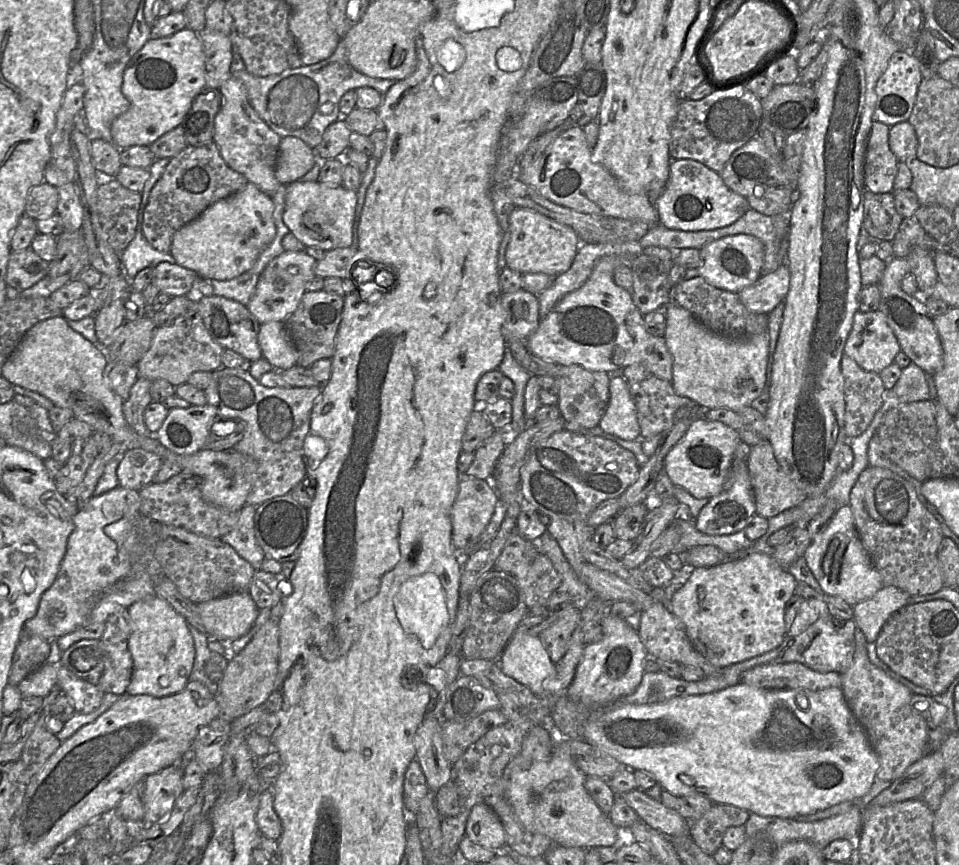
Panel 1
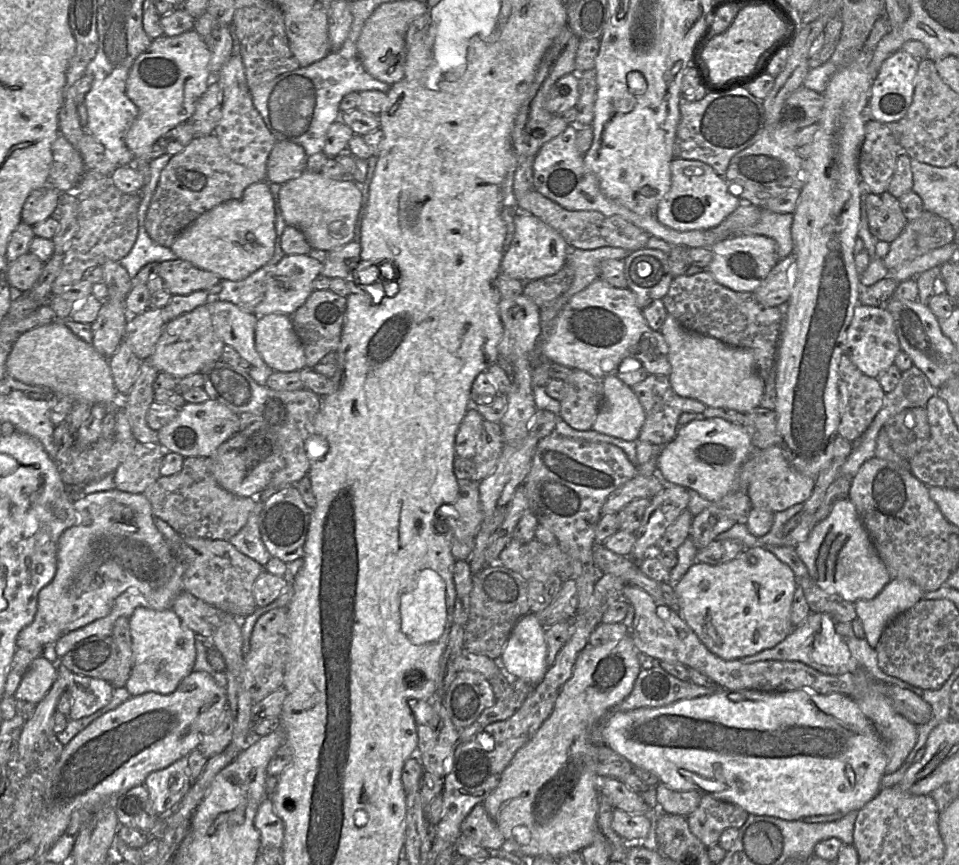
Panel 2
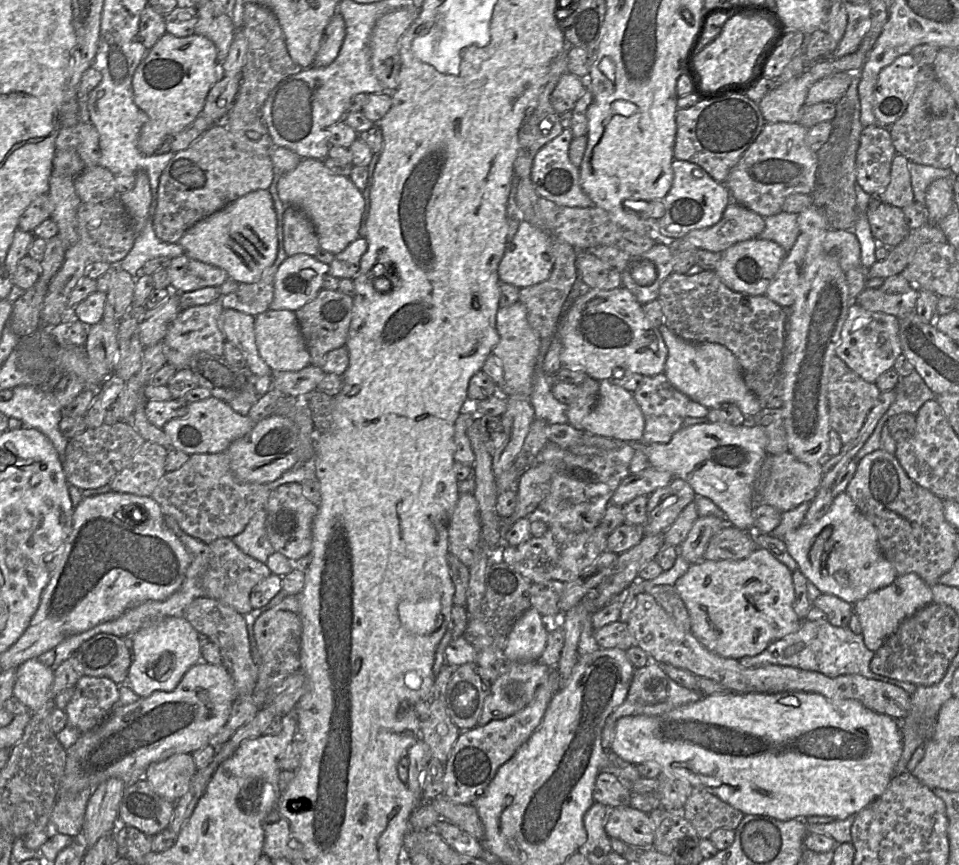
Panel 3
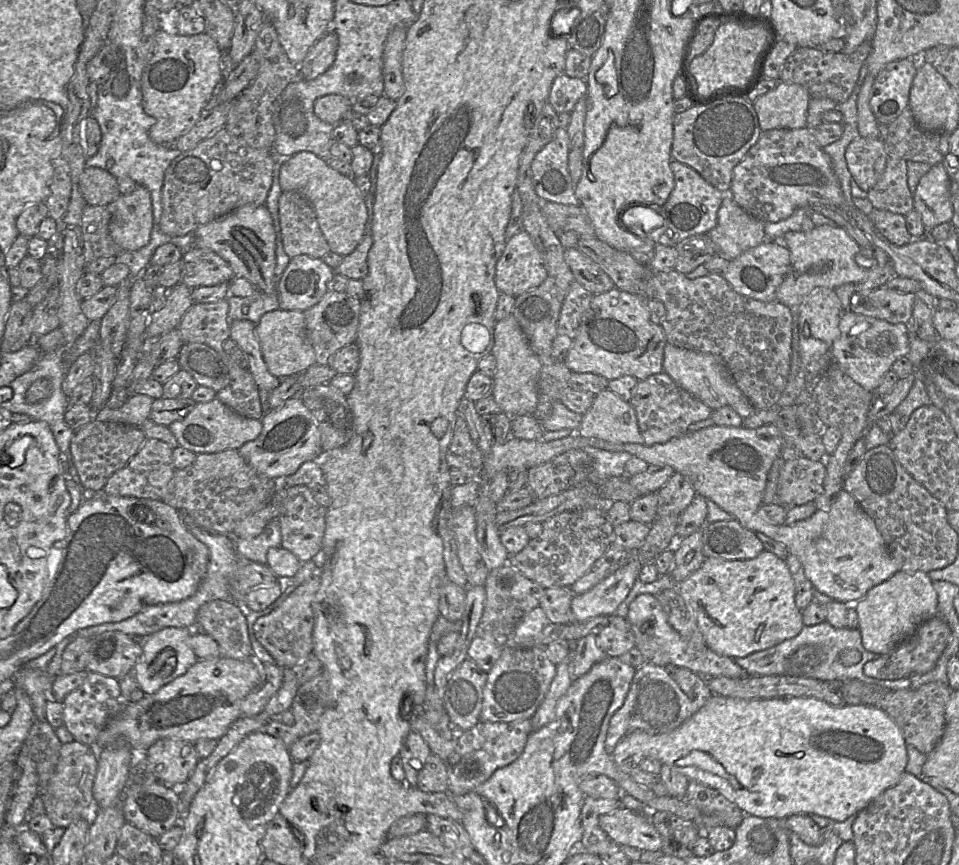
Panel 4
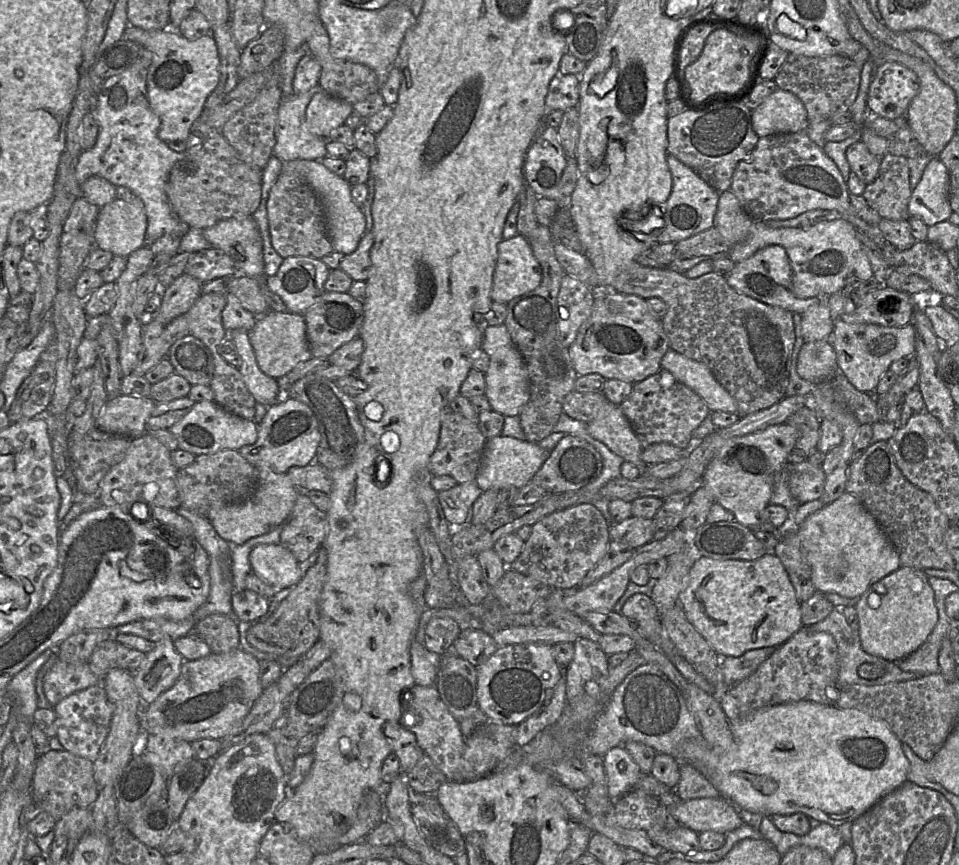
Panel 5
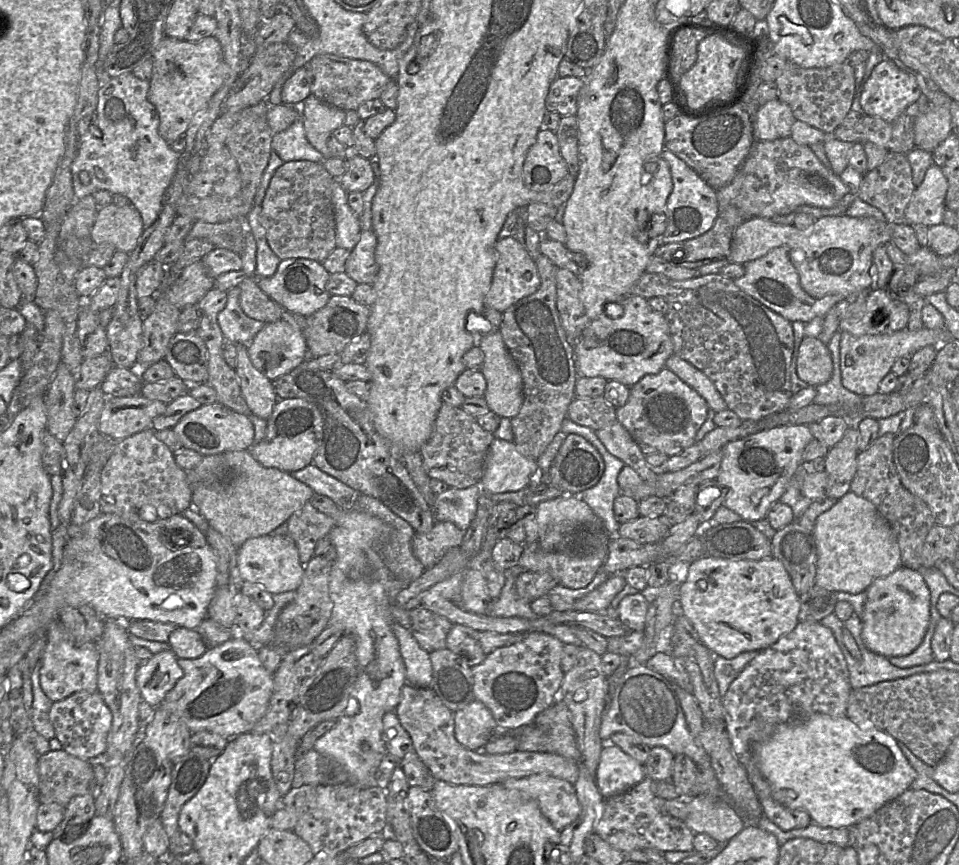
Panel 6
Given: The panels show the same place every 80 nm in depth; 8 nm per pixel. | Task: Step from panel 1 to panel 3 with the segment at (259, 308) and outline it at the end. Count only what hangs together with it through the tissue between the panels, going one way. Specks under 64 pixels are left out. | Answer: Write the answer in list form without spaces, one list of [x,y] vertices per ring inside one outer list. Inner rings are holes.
[[[308,254],[289,256],[274,278],[274,297],[269,310],[297,311],[323,289],[329,265]]]

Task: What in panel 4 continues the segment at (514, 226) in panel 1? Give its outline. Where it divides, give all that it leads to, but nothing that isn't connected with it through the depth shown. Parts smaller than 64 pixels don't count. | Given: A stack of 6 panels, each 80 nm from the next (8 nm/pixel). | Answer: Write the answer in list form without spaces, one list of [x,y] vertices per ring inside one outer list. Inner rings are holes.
[[[521,230],[507,240],[495,268],[499,292],[516,298],[540,286],[546,278],[543,259],[527,232]]]

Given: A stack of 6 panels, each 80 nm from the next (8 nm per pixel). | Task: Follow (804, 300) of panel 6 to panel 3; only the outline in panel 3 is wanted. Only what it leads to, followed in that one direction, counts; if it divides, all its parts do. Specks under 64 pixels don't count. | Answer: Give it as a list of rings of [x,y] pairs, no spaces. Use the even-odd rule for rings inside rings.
[[[757,237],[737,242],[721,253],[715,273],[732,291],[763,296],[786,255],[784,248],[772,240]]]

